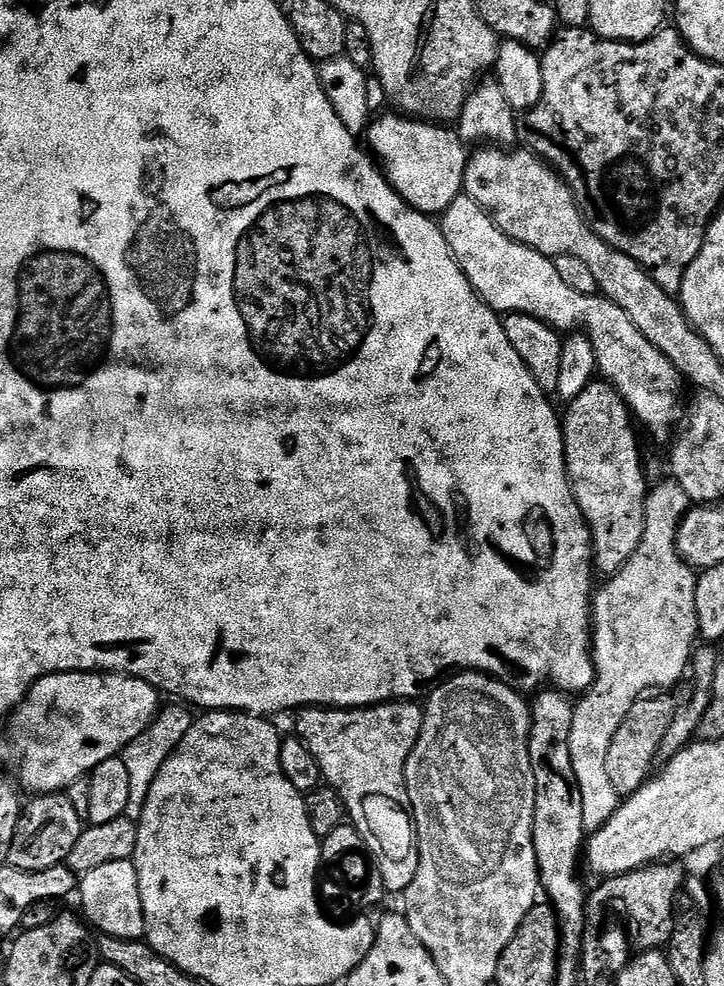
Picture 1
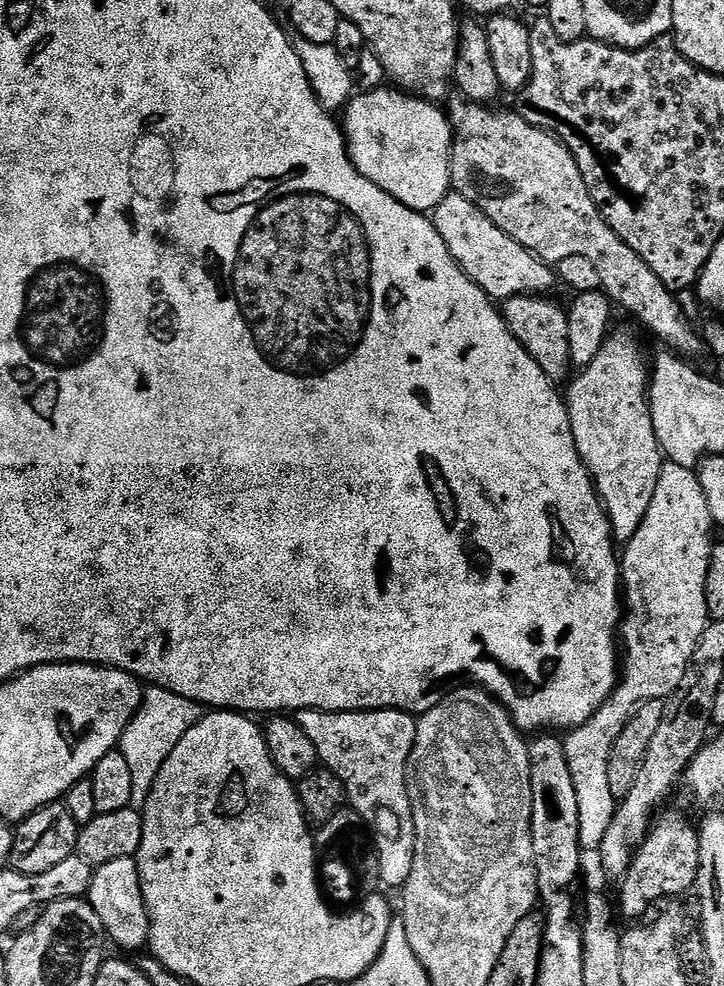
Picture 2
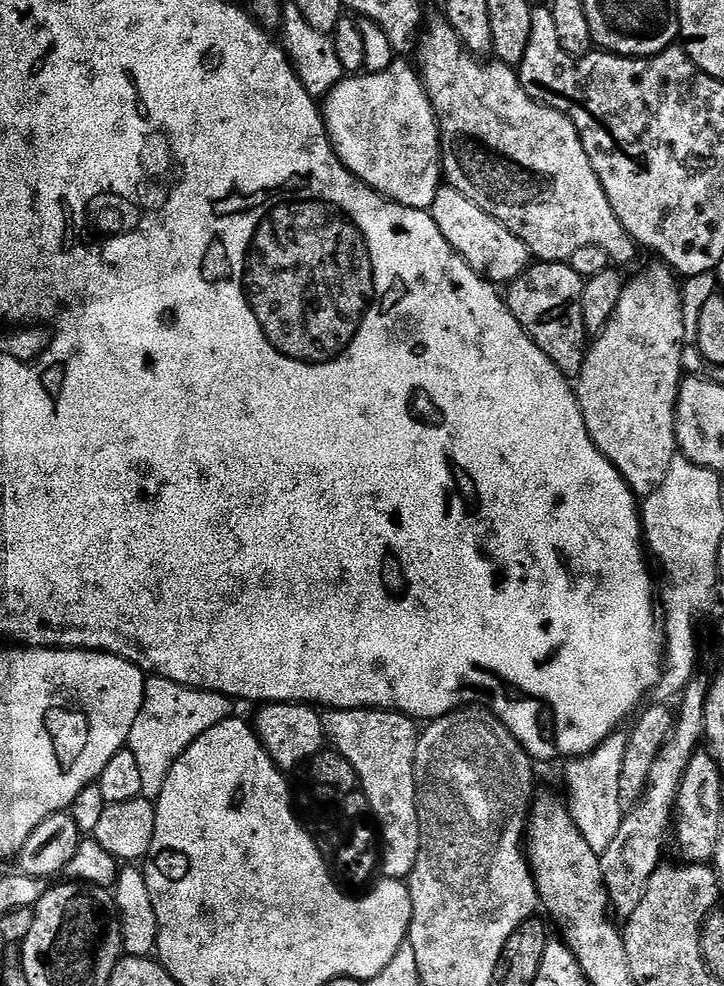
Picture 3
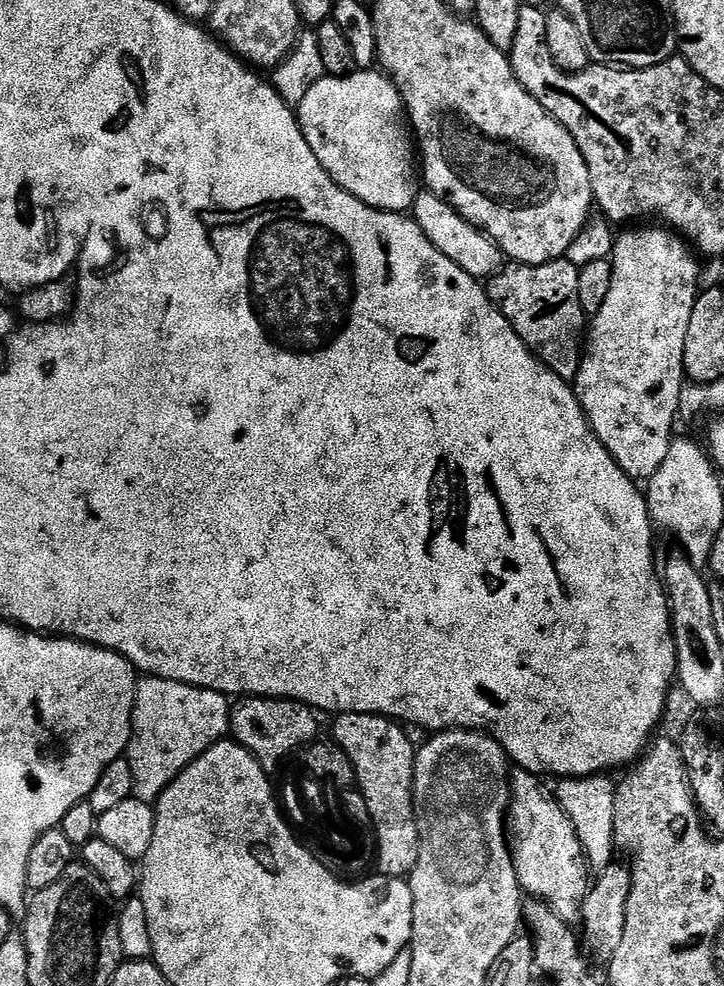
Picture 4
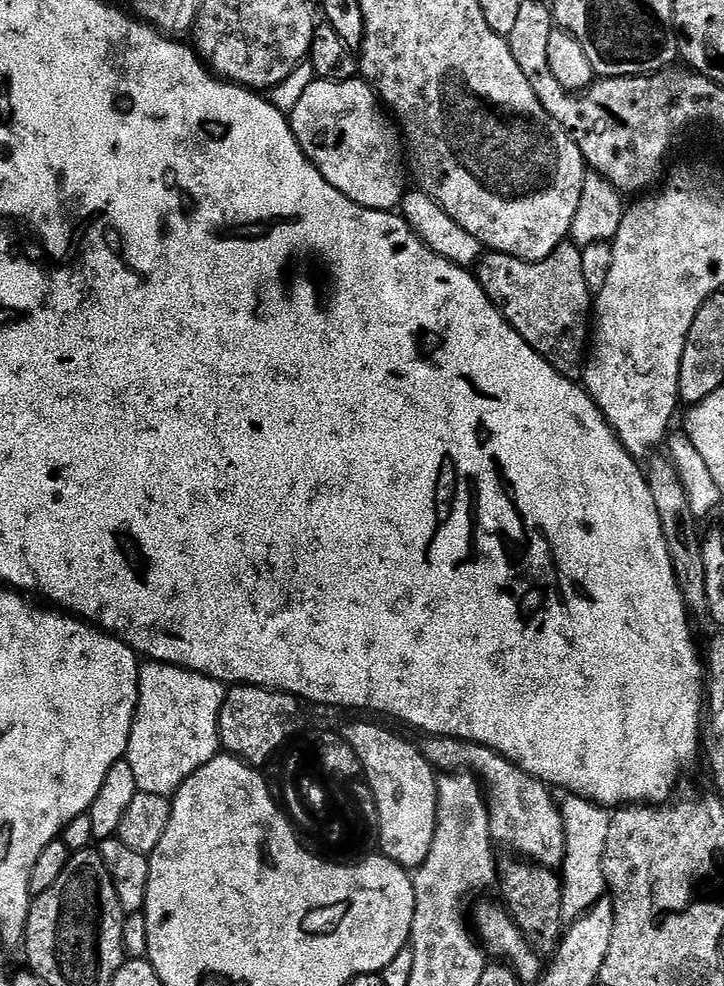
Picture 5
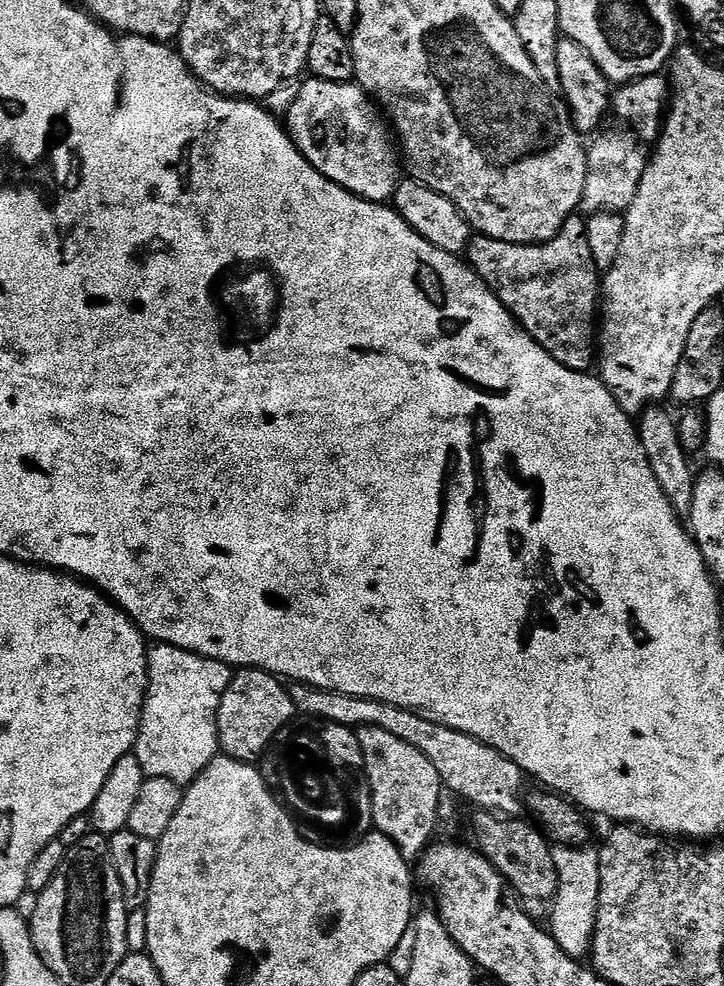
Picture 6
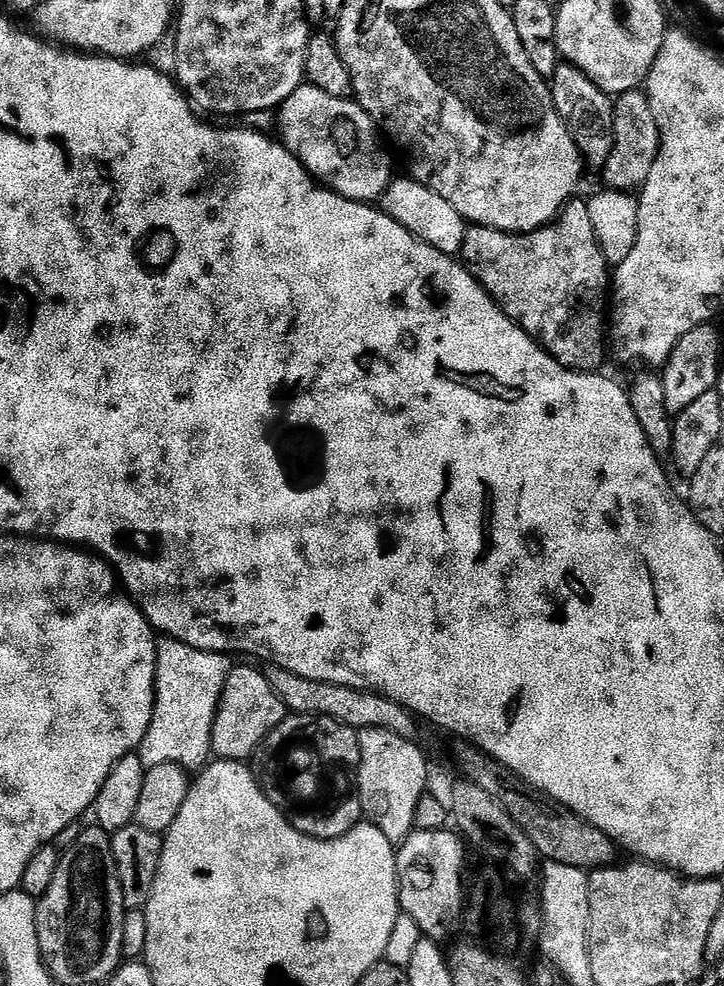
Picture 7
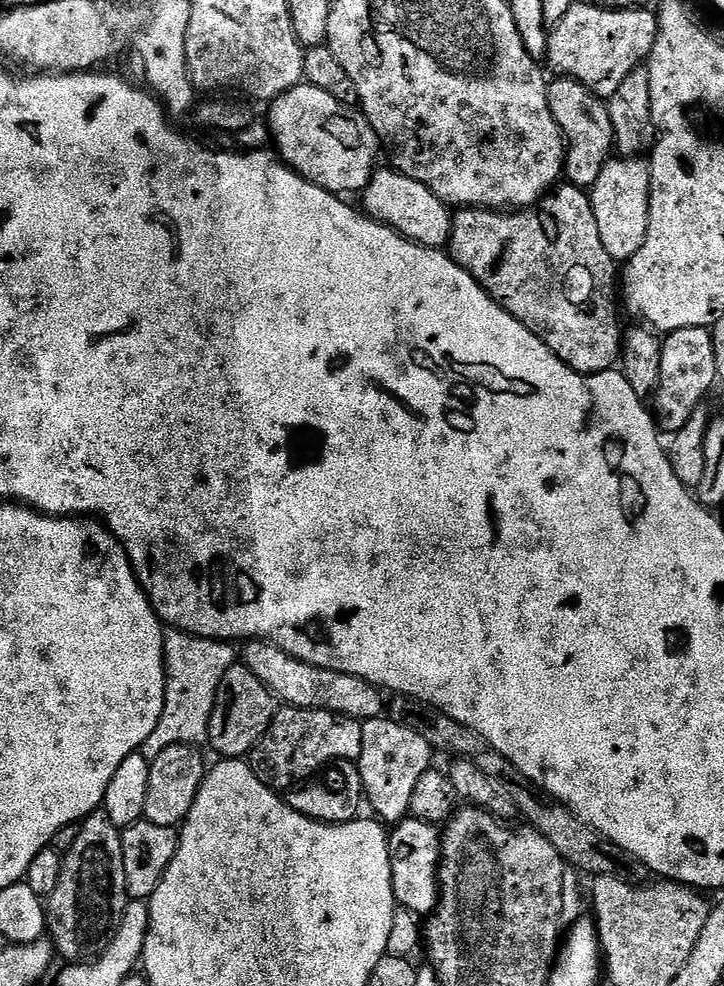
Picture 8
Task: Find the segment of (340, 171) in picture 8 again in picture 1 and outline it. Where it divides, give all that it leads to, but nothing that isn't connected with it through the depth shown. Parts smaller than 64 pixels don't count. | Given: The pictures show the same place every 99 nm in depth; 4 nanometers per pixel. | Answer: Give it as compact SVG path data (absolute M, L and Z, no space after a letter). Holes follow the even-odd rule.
M403 114L386 115L377 115L371 121L366 139L372 143L371 151L388 177L393 193L405 200L409 209L425 214L443 214L450 202L461 195L464 186L469 157L464 141L459 135L452 133L451 136L444 129L447 127L436 122L425 122Z

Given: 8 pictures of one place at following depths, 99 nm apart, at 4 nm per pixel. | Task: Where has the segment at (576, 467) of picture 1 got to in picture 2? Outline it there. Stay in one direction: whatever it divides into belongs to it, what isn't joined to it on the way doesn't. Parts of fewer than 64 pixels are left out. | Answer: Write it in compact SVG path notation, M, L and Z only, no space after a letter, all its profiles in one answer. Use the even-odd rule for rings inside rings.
M613 331L602 350L598 350L598 358L594 358L594 362L590 362L590 366L586 366L579 374L573 375L567 385L568 392L566 388L570 426L574 430L578 454L588 467L592 481L596 483L600 501L608 512L608 521L612 523L613 537L620 542L626 542L634 538L634 534L638 534L638 526L642 526L642 518L646 518L650 498L654 498L658 474L666 463L666 457L654 434L654 418L650 414L648 401L649 383L650 360L649 357L644 357L643 346L628 332Z

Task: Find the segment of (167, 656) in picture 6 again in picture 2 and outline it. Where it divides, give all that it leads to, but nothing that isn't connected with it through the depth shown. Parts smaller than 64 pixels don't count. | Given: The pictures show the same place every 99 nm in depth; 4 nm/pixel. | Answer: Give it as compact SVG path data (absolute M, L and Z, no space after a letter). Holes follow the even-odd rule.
M148 686L143 689L140 697L140 709L126 726L118 745L119 752L130 765L134 785L133 808L143 809L150 790L154 786L154 778L158 774L158 770L162 770L162 762L166 762L166 758L170 758L170 750L174 750L174 746L178 746L178 742L182 742L186 730L190 730L190 726L198 723L201 715L201 705L196 704L190 698L182 698L178 694L174 694L169 688Z

